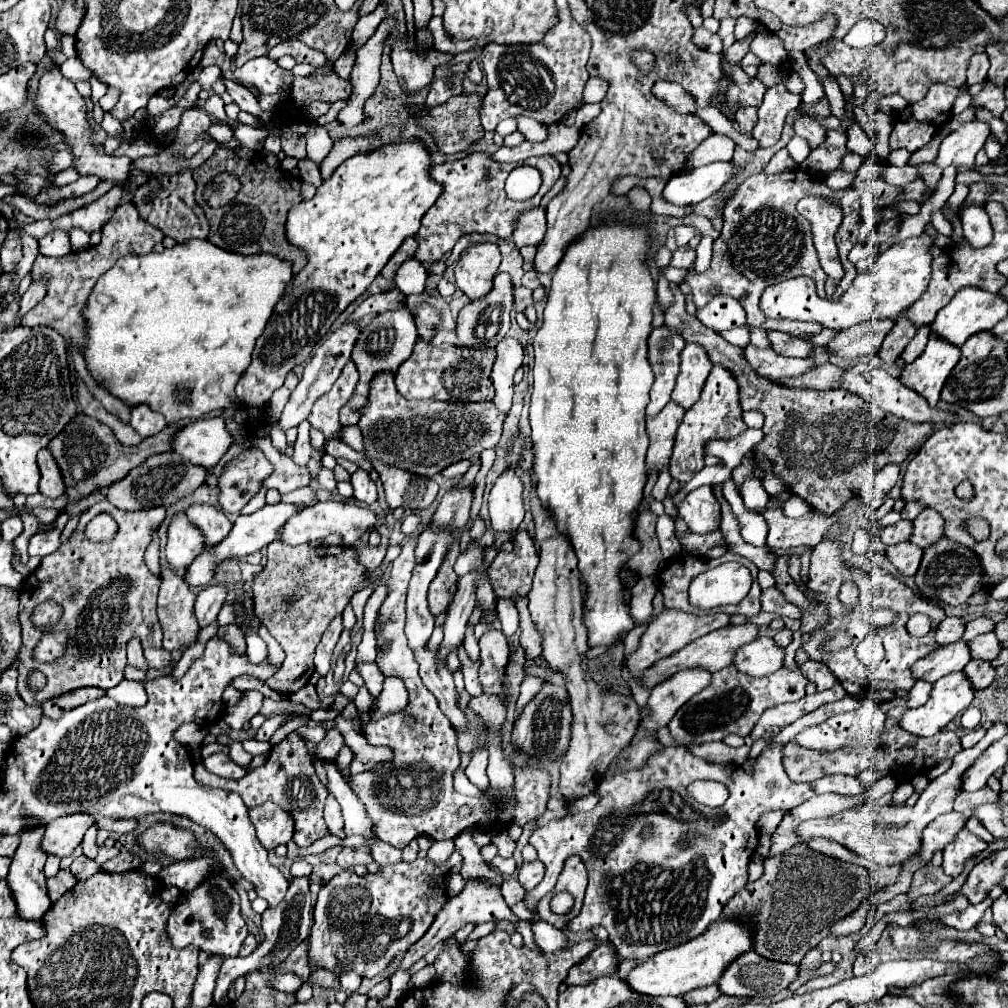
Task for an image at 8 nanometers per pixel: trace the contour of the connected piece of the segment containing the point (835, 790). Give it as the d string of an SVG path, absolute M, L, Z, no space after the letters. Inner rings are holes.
M784 744L766 746L766 748L762 750L762 754L756 758L756 762L754 762L754 766L752 766L750 772L744 770L742 766L734 766L734 764L722 766L722 764L706 762L706 760L702 760L702 758L698 758L698 756L692 756L692 754L690 754L686 748L682 748L682 746L680 746L680 748L664 748L664 752L652 756L652 758L646 762L646 766L644 766L642 770L618 772L618 774L610 776L608 780L604 780L604 782L600 784L600 796L602 796L602 800L600 800L600 804L598 804L592 812L576 812L576 814L570 814L570 812L568 812L564 818L552 820L552 822L548 822L546 826L540 826L538 830L532 832L530 844L536 848L538 858L546 864L546 876L544 876L544 880L542 880L534 890L528 892L528 896L526 896L526 900L524 900L526 906L534 912L534 904L536 904L542 896L546 896L546 894L552 890L552 886L556 884L556 878L558 878L558 874L560 874L562 868L564 868L564 862L566 862L570 856L580 856L582 862L586 862L586 870L588 870L588 890L586 890L586 898L584 898L582 912L568 924L568 930L570 930L570 932L586 932L586 930L592 930L594 926L600 926L600 924L602 924L602 926L608 930L610 942L616 946L618 954L620 954L622 958L636 958L636 960L646 960L646 958L650 958L650 956L654 956L656 952L662 952L662 950L680 946L680 944L688 942L690 938L696 938L696 936L704 934L704 932L708 930L708 926L720 918L724 904L748 882L748 862L750 862L750 858L752 858L752 854L754 854L754 850L756 850L756 844L758 844L756 822L758 822L758 818L760 818L762 812L768 812L768 810L782 810L782 812L788 812L788 810L800 806L802 802L806 802L806 800L810 800L812 796L818 796L818 794L830 794L830 792L832 792L832 794L842 794L842 796L864 796L864 794L866 794L866 788L860 784L858 778L850 778L850 776L842 776L842 774L838 774L838 776L826 776L826 778L820 778L818 782L794 784L794 782L788 778L788 774L784 772L784 766L782 766L782 748L784 748ZM694 780L714 780L714 782L724 784L724 786L728 788L728 792L730 792L728 800L726 800L720 808L710 808L710 806L698 804L698 802L686 792L686 786L688 786L690 782L694 782ZM644 826L650 826L650 834L648 834L648 836L642 836L642 828L644 828ZM682 834L698 834L698 844L694 842L692 848L688 848L688 850L678 850L676 844L678 844L678 840L680 840Z

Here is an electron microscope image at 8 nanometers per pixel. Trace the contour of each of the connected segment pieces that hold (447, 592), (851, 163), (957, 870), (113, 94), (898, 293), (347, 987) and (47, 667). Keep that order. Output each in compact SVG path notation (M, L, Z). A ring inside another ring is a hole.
M458 542L454 544L454 550L450 552L450 558L446 558L446 562L442 564L442 570L438 570L438 576L434 578L434 582L430 584L430 590L428 590L428 606L430 606L430 612L432 614L440 614L448 602L452 600L452 592L454 592L454 584L458 580L458 576L454 574L452 566L458 558Z
M846 152L844 158L842 158L842 164L840 164L840 170L844 170L844 172L854 172L854 170L858 170L858 166L862 166L862 162L864 162L862 156L852 154L852 152Z
M960 830L956 834L956 838L942 850L944 852L944 864L942 864L942 870L950 876L950 878L956 878L958 874L962 874L964 870L964 864L982 854L984 850L988 848L988 844L978 838L976 834L968 832L968 830Z
M108 87L106 94L99 100L99 104L105 113L111 111L111 109L117 103L119 97L120 97L119 90L117 90L113 87Z
M922 234L920 238L910 238L898 246L892 246L876 260L876 264L870 270L858 274L854 282L850 284L850 288L838 300L820 298L816 294L816 286L812 278L792 278L792 280L784 280L780 284L768 286L762 294L760 308L768 318L816 322L822 328L830 328L836 332L862 324L862 322L896 318L902 310L908 310L926 292L926 286L930 280L930 262L932 262L930 248L932 246L934 246L934 240L926 234Z
M346 972L340 976L340 988L346 992L346 994L352 994L356 992L360 986L360 976L356 976L354 972Z
M108 500L98 502L96 506L92 506L88 512L84 512L78 520L76 530L72 532L72 536L68 538L66 544L62 544L54 554L44 556L40 566L26 578L22 590L20 590L20 624L22 624L22 646L20 646L20 678L18 678L18 694L26 704L42 704L50 698L56 698L64 692L82 688L82 686L96 686L96 688L114 688L122 678L124 678L124 666L126 666L126 642L134 636L138 636L142 640L142 646L162 646L162 630L158 626L158 618L156 618L156 598L158 598L158 590L162 584L162 578L152 574L148 570L148 566L144 564L144 550L150 544L152 532L160 526L160 522L164 520L166 510L164 508L150 508L150 510L136 510L136 512L126 512L120 510L116 506L112 506ZM96 514L110 514L116 524L118 524L118 532L114 534L114 538L106 544L98 544L86 538L86 524L96 516ZM78 592L78 596L74 600L68 600L70 594ZM44 600L54 600L56 604L62 606L62 622L58 622L58 630L68 630L72 640L70 640L70 648L66 652L66 656L62 656L60 660L52 662L52 664L44 664L44 676L46 676L46 686L44 690L32 690L28 686L28 676L34 670L36 662L34 658L30 658L30 654L34 652L34 646L38 642L38 628L30 622L30 612L34 610L38 604L42 604Z

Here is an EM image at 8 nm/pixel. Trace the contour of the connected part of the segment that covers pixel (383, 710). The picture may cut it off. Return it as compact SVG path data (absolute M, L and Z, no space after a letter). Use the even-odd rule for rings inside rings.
M386 678L380 698L374 702L370 716L382 718L382 714L394 714L406 706L406 688L400 678Z

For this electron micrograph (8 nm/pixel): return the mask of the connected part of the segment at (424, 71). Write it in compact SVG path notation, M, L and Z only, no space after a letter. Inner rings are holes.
M408 40L392 42L390 56L394 74L398 76L400 86L406 92L418 92L420 88L428 86L432 82L434 70L452 60L452 54L438 52L434 48L426 48L426 52L420 56L408 48Z

